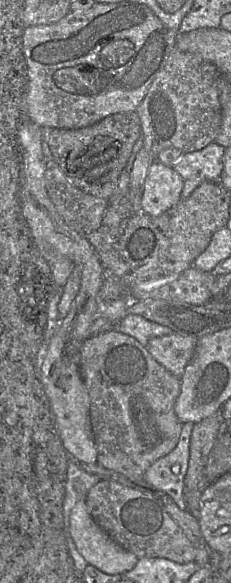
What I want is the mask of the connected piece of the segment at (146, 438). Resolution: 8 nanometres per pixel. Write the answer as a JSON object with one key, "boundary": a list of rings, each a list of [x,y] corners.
{"boundary":[[[116,329],[86,339],[80,372],[90,398],[90,421],[97,463],[143,487],[147,469],[176,446],[182,422],[174,407],[180,379],[159,364],[138,340]]]}

